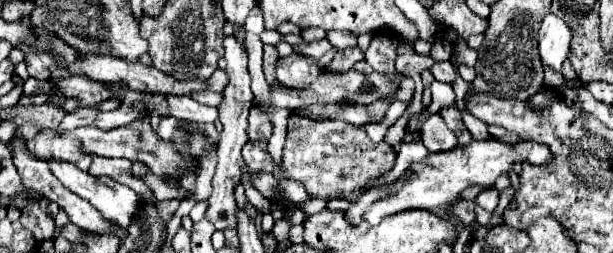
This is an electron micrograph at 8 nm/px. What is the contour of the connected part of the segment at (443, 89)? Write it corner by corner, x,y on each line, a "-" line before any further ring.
434,80
431,83
432,101
427,108
428,112
423,112
417,125
417,131
422,133
422,126
427,118
433,113
439,112
443,107
455,104
455,93
451,84
441,83

